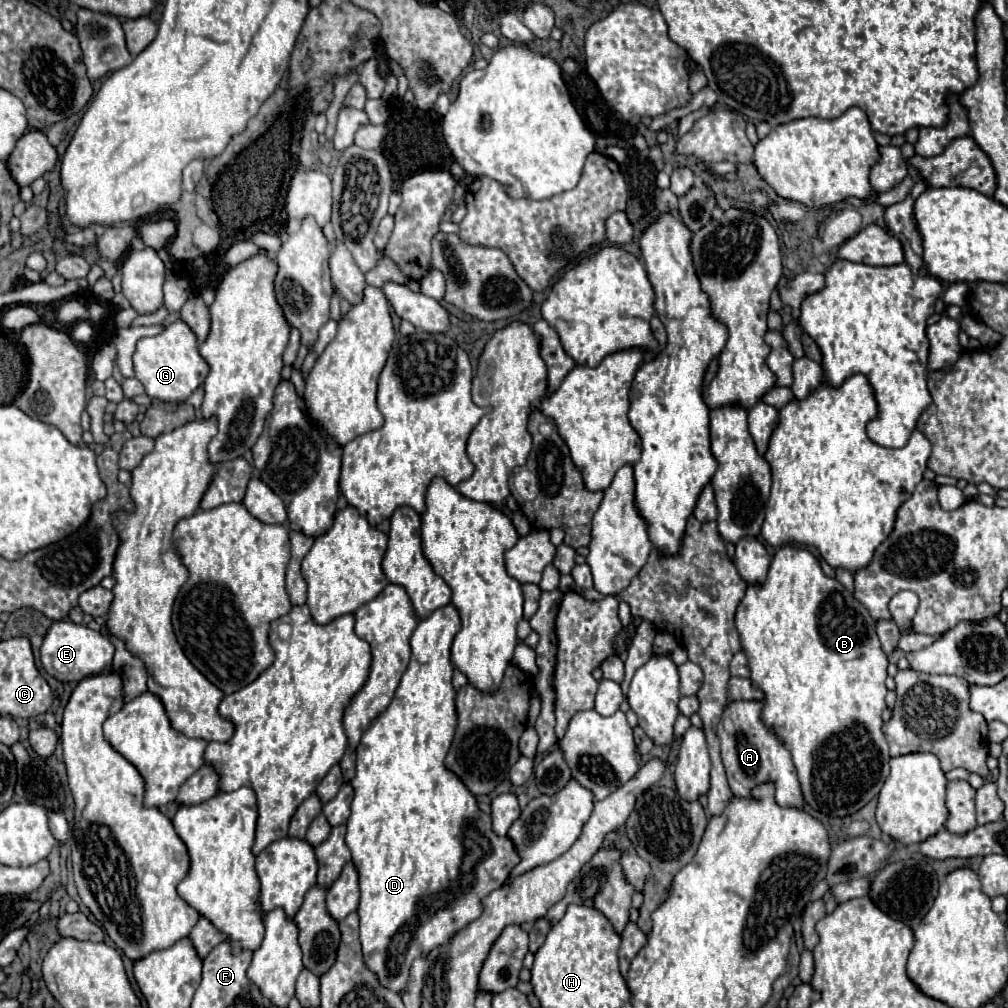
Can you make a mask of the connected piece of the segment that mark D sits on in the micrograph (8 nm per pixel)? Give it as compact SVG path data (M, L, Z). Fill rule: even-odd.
M454 604L442 606L418 622L410 638L412 658L396 690L394 704L372 722L356 748L354 800L346 844L360 874L360 940L368 966L376 970L384 986L398 994L404 992L412 960L448 942L456 930L476 920L484 910L482 900L498 890L520 862L514 842L492 830L490 814L478 808L466 784L444 766L458 722L456 690L452 686L454 664L450 658L452 640L458 630L460 614Z

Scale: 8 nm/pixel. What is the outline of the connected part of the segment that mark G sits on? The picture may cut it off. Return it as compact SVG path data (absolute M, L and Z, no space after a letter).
M182 320L172 322L160 334L142 338L134 352L134 370L136 378L144 384L150 398L160 398L164 402L186 400L208 376L210 366L198 352L196 334Z

